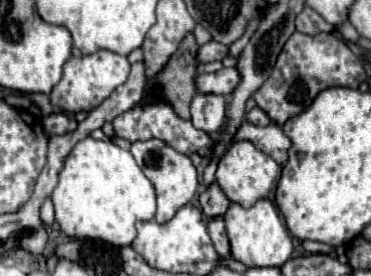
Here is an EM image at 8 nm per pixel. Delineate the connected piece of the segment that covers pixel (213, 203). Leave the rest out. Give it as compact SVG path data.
M211 185L209 189L201 191L199 195L199 201L201 201L201 211L207 219L213 219L213 217L221 217L227 213L231 201L225 197L225 193L219 189L219 185Z

